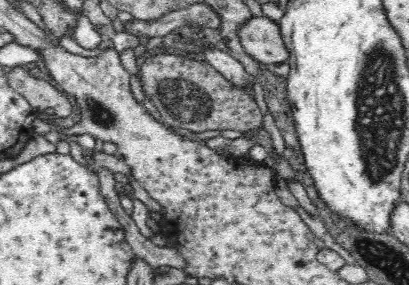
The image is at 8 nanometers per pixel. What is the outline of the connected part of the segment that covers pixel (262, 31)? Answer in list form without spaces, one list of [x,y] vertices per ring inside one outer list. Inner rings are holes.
[[[264,16],[253,17],[239,30],[244,51],[265,65],[284,64],[290,57],[276,22]]]

